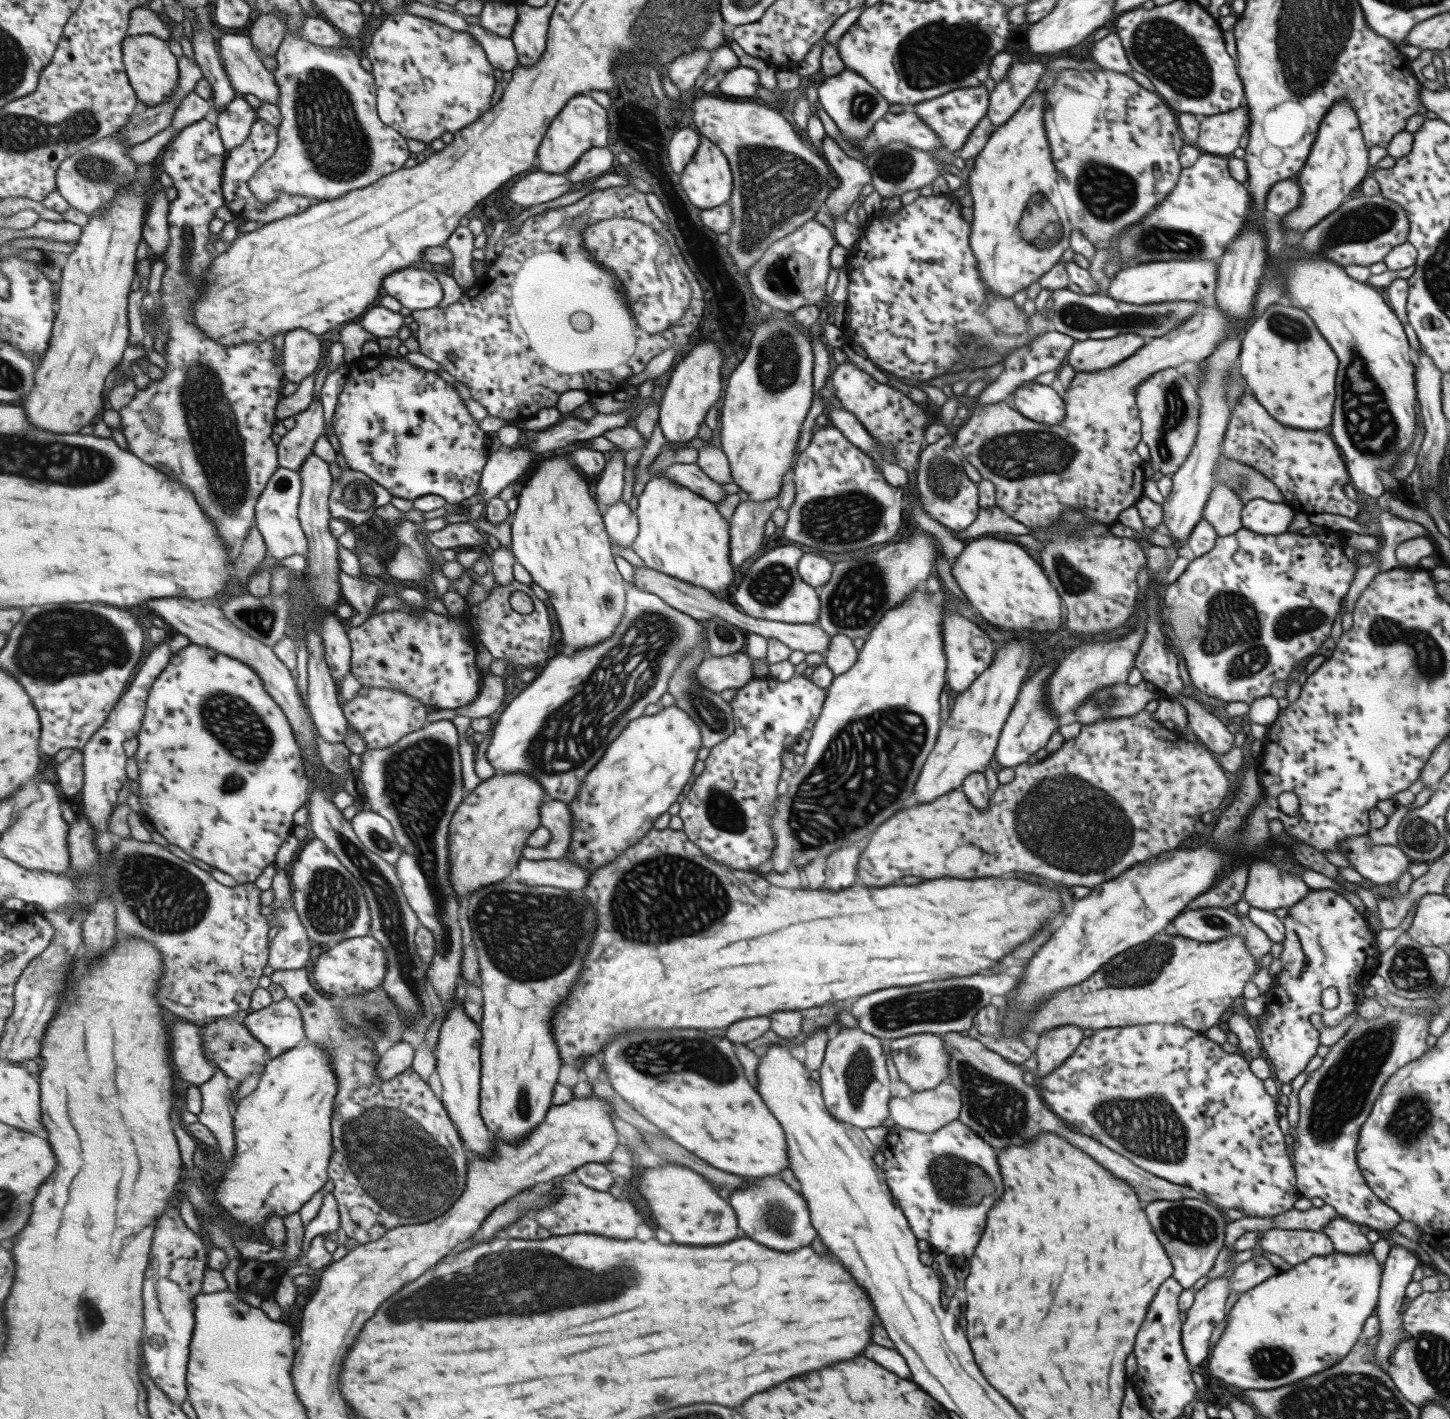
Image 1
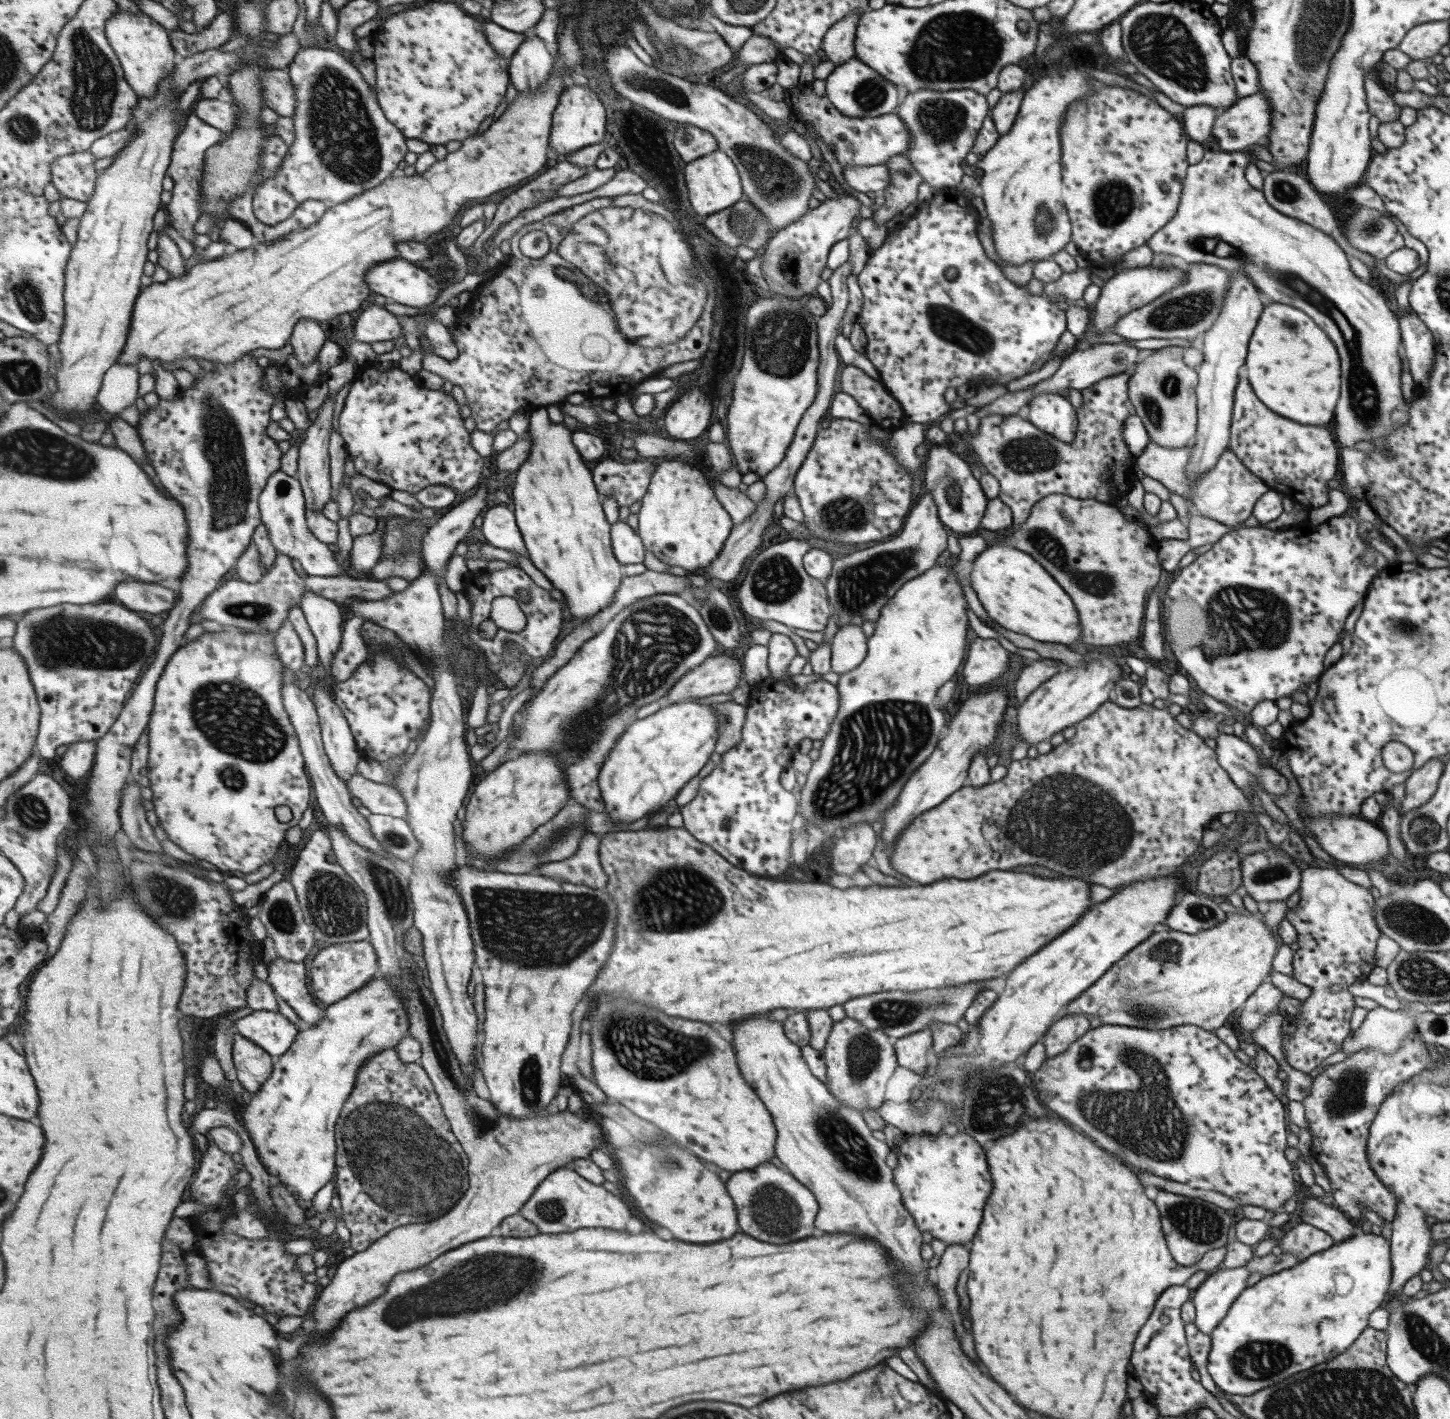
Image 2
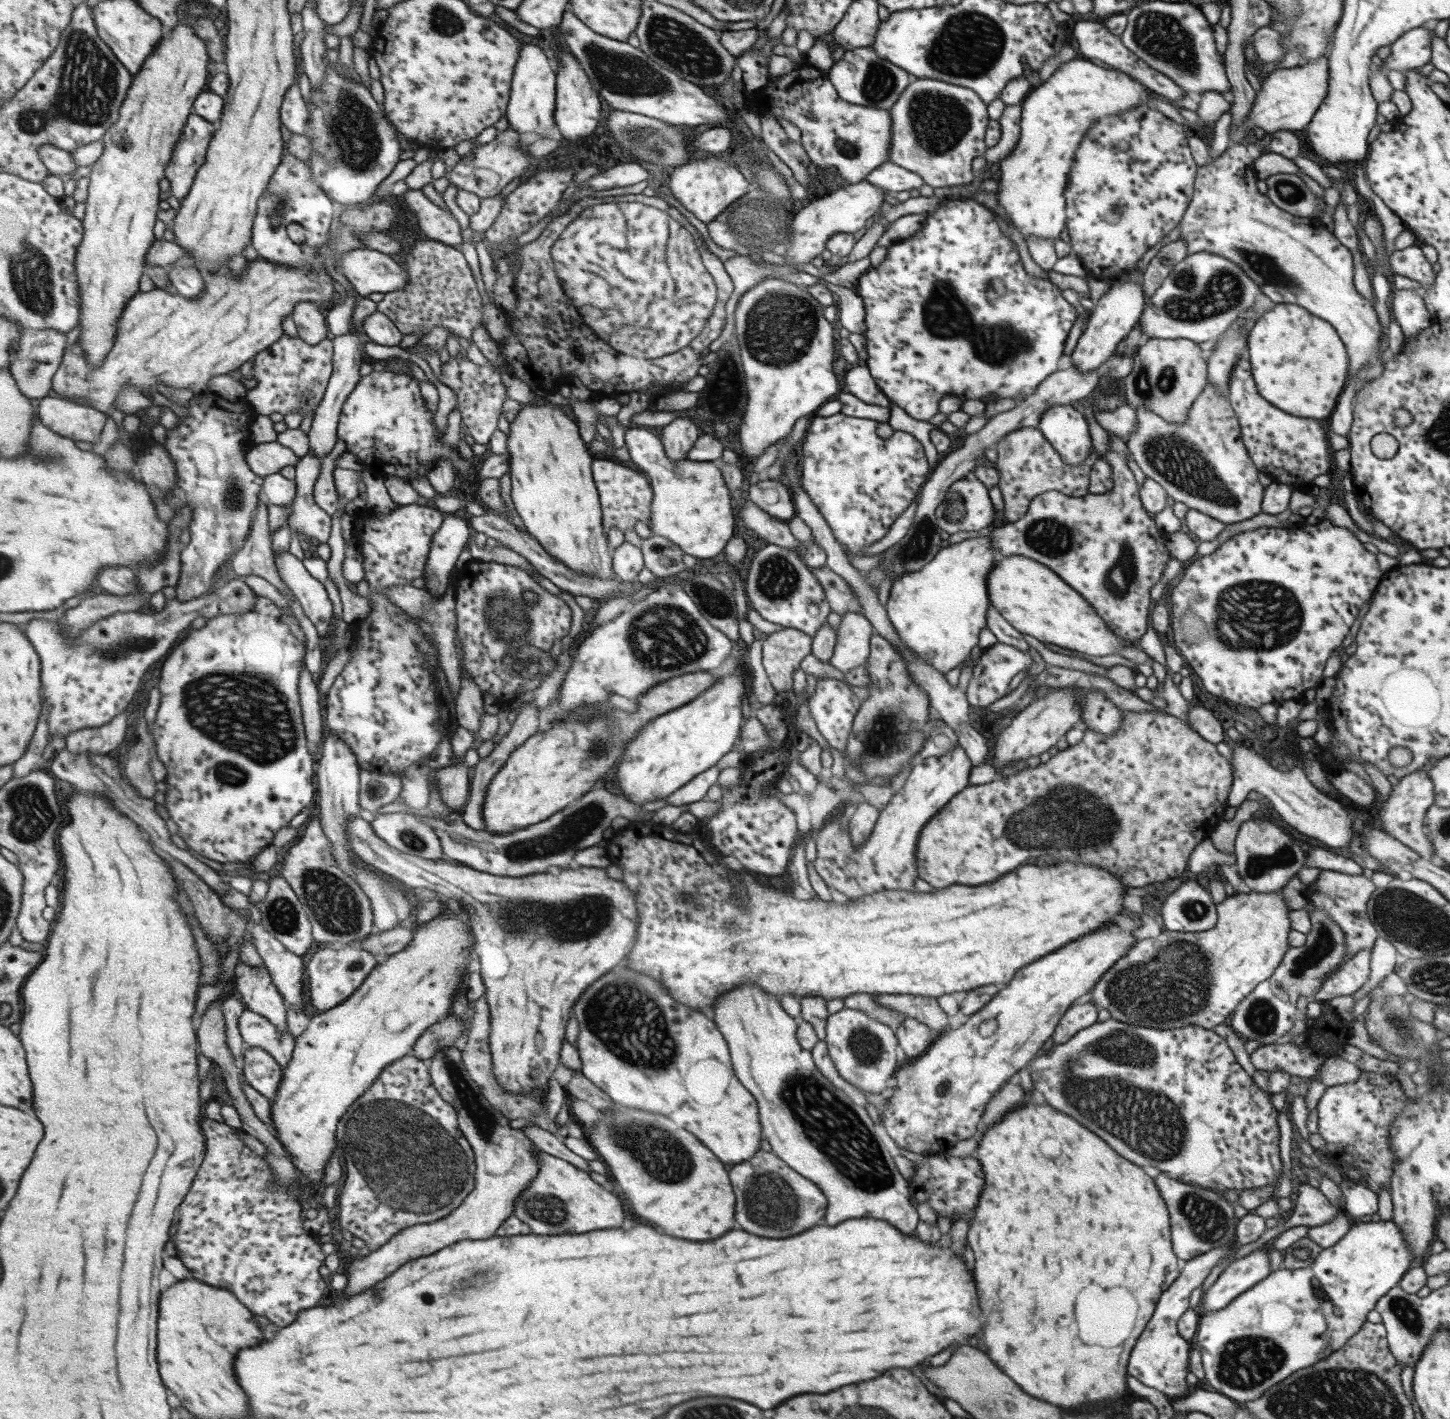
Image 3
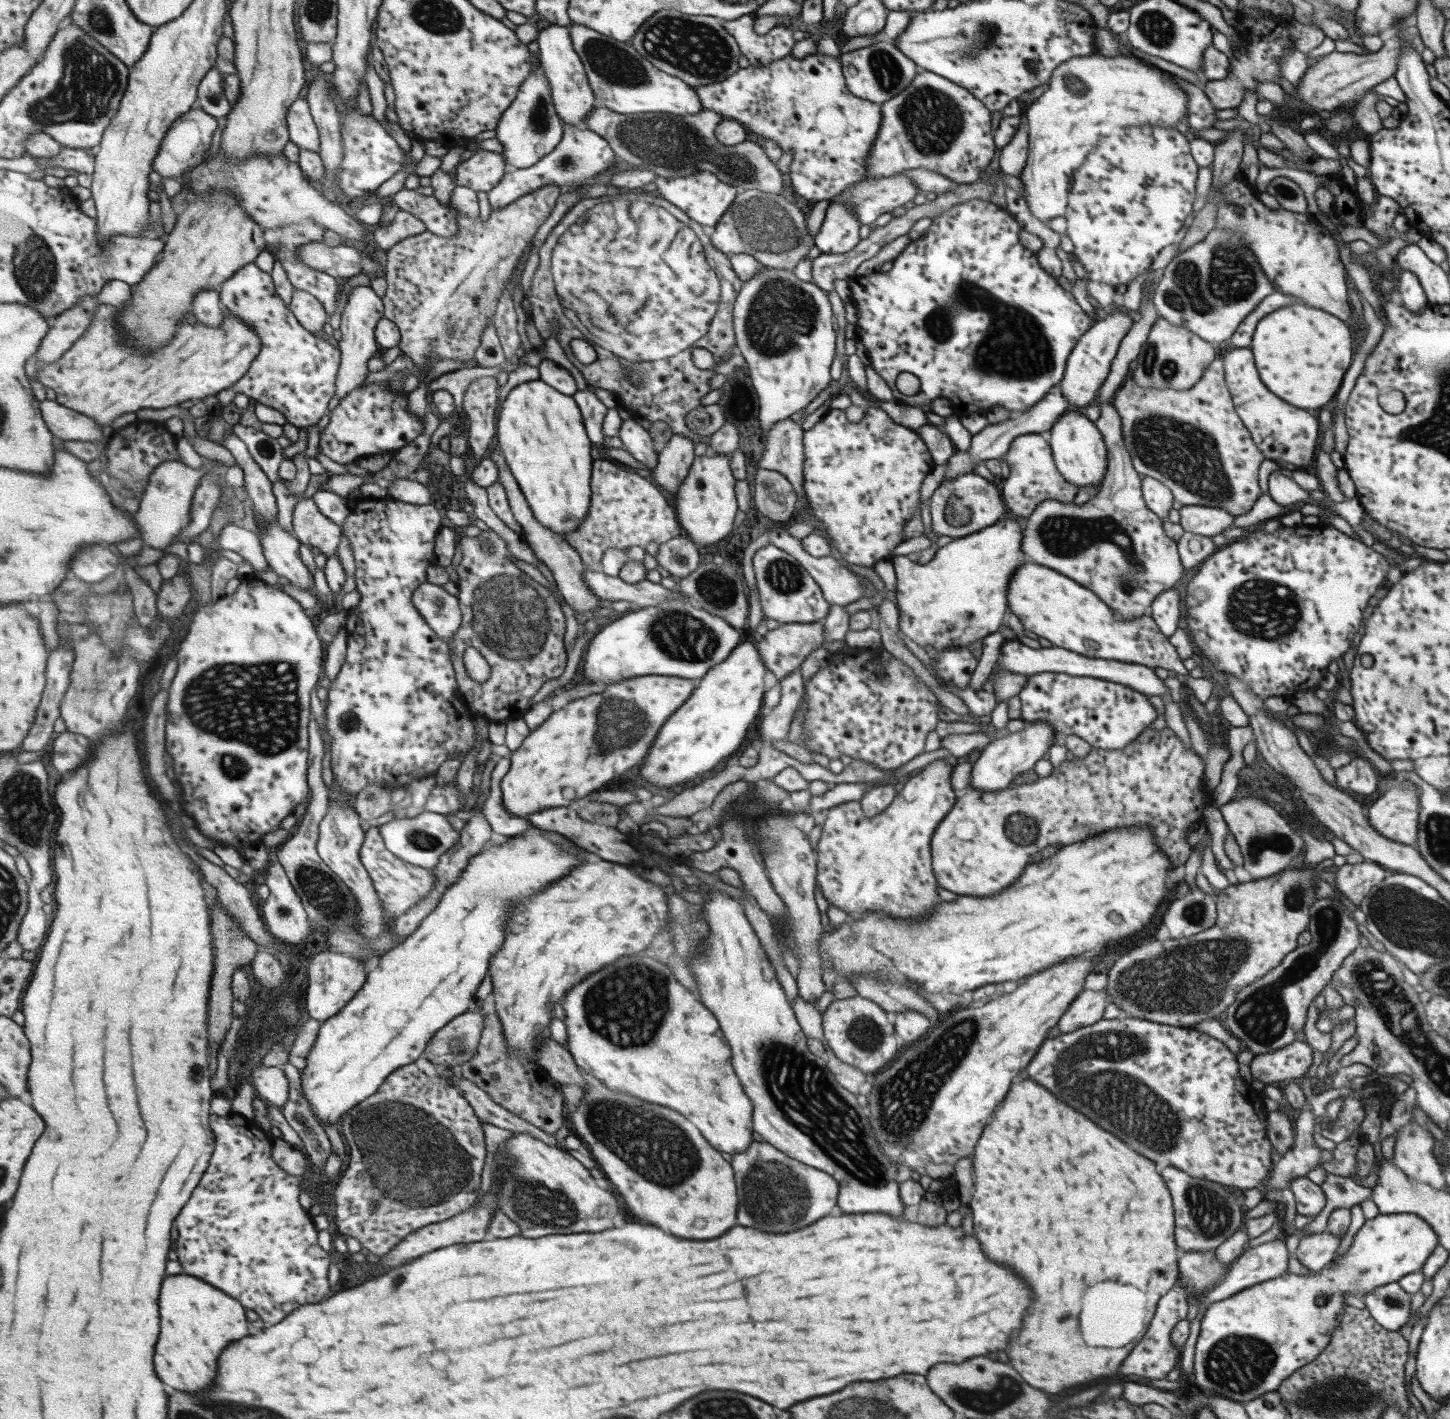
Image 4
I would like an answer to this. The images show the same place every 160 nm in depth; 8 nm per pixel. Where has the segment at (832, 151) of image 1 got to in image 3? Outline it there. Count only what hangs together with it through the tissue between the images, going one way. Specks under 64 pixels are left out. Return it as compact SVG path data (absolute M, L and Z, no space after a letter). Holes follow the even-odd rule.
M885 161L875 170L871 171L865 182L869 182L871 186L889 190L889 192L903 192L903 190L911 190L912 188L919 188L923 185L921 178L917 174L913 174L893 164L893 162Z

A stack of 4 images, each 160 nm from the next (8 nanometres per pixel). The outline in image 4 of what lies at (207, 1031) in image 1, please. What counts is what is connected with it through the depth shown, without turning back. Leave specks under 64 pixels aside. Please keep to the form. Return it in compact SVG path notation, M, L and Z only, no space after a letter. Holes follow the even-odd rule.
M260 1065L252 1071L256 1095L264 1102L284 1108L289 1103L290 1080L283 1067Z

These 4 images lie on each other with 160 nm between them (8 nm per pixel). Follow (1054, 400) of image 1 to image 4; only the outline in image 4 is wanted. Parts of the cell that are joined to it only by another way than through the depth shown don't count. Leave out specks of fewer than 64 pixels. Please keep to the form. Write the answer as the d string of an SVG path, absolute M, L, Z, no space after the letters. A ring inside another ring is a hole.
M1067 410L1051 425L1048 445L1057 472L1067 482L1079 487L1101 485L1106 471L1106 446L1097 427L1081 410Z

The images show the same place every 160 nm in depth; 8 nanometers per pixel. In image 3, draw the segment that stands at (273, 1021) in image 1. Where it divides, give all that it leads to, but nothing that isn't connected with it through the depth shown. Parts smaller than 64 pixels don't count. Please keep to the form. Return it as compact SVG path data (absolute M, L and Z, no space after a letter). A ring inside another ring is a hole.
M249 1009L240 1016L239 1024L247 1044L269 1051L282 1067L289 1066L296 1047L291 1032L280 1032L266 1016Z

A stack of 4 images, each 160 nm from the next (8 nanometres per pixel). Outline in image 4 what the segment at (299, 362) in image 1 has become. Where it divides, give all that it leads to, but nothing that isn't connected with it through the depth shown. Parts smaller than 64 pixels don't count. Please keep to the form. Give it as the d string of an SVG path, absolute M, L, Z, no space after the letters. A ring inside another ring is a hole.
M294 290L291 300L292 311L299 322L311 333L317 334L329 321L330 314L314 294L305 290Z

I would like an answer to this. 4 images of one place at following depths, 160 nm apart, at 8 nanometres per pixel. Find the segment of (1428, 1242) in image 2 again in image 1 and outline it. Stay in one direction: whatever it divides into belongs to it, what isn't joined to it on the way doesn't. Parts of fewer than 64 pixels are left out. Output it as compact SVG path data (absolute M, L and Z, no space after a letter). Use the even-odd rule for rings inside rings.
M1391 1246L1383 1263L1382 1275L1378 1286L1378 1299L1374 1314L1379 1321L1379 1341L1374 1345L1374 1363L1384 1371L1388 1367L1388 1356L1390 1352L1403 1340L1408 1334L1402 1329L1401 1317L1399 1317L1399 1307L1401 1299L1404 1297L1404 1290L1411 1281L1411 1272L1418 1266L1417 1255L1401 1246Z

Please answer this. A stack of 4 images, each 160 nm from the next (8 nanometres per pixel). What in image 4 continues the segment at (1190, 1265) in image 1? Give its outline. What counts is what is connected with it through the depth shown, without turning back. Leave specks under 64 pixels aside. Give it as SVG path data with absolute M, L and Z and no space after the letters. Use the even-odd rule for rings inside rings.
M1165 1166L1161 1170L1161 1178L1167 1184L1170 1197L1172 1200L1173 1214L1174 1214L1174 1242L1180 1252L1187 1251L1208 1251L1215 1250L1227 1238L1230 1238L1238 1228L1243 1226L1243 1213L1239 1209L1240 1203L1233 1200L1230 1192L1225 1185L1211 1182L1209 1180L1199 1180L1199 1178L1191 1178L1187 1174L1183 1174L1181 1170L1173 1168L1173 1166Z

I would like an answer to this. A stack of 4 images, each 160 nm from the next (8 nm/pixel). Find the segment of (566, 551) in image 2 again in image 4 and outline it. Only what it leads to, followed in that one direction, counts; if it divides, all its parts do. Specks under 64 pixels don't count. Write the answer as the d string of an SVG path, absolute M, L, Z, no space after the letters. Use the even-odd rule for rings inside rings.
M538 378L526 381L511 389L500 408L497 440L511 467L511 472L519 481L528 498L535 516L551 530L562 534L568 540L568 534L576 532L588 517L592 504L592 470L594 467L591 450L595 447L589 440L584 416L574 395L563 394L548 382Z

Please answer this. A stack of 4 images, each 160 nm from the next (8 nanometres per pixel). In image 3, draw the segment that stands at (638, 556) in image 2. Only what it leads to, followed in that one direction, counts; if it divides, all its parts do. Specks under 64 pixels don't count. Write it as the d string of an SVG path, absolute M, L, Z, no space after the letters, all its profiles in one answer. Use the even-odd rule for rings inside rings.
M624 542L614 550L613 568L615 576L627 584L637 583L637 576L645 567L644 551L641 547Z

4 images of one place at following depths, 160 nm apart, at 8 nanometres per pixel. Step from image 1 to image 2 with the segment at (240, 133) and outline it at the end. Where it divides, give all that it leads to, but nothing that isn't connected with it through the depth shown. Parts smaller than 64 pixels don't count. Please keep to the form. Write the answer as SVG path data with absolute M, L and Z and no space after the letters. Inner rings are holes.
M201 98L192 111L193 114L204 119L205 122L212 124L224 133L235 130L238 116L234 103L222 102L217 99Z

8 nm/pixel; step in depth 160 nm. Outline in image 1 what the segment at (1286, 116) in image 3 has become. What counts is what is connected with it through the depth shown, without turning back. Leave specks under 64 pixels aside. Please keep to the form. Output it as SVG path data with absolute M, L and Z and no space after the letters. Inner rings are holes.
M1245 104L1226 113L1201 116L1199 134L1193 146L1201 153L1231 156L1237 149L1239 139L1248 134L1249 123Z

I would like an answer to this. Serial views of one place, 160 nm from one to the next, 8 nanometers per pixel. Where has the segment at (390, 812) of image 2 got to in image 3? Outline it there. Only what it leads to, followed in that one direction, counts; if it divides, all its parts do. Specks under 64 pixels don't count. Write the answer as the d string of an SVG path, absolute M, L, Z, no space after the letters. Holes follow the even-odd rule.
M602 787L590 790L579 801L575 801L547 821L506 835L493 835L486 830L475 830L462 818L447 823L432 817L415 816L419 817L420 821L433 825L445 844L444 853L455 862L495 876L513 877L546 873L549 866L573 865L577 851L599 844L608 828L618 827L622 823L648 821L650 818L648 809L644 810L643 807L637 806L623 794L611 794Z

